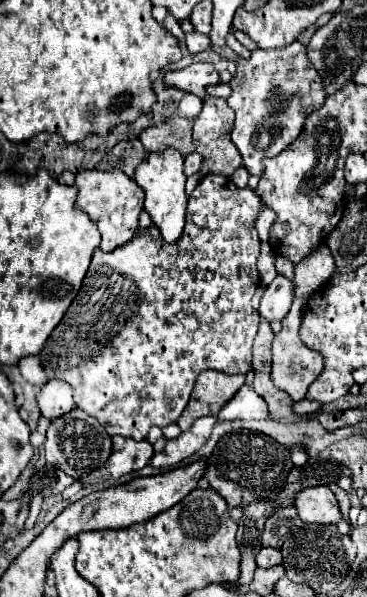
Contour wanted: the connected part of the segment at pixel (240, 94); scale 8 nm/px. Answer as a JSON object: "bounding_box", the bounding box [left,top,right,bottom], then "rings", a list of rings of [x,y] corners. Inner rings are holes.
{"bounding_box":[213,41,324,175],"rings":[[[298,41],[284,49],[254,49],[250,59],[237,59],[234,53],[225,53],[224,48],[213,47],[213,51],[236,63],[236,75],[230,81],[232,95],[228,97],[228,105],[236,113],[232,143],[238,147],[244,165],[250,169],[250,173],[262,175],[262,159],[274,157],[284,151],[300,135],[306,117],[324,105],[324,81],[310,63],[306,55],[306,45]],[[282,113],[284,133],[280,133],[282,125],[278,123],[278,115]]]}

